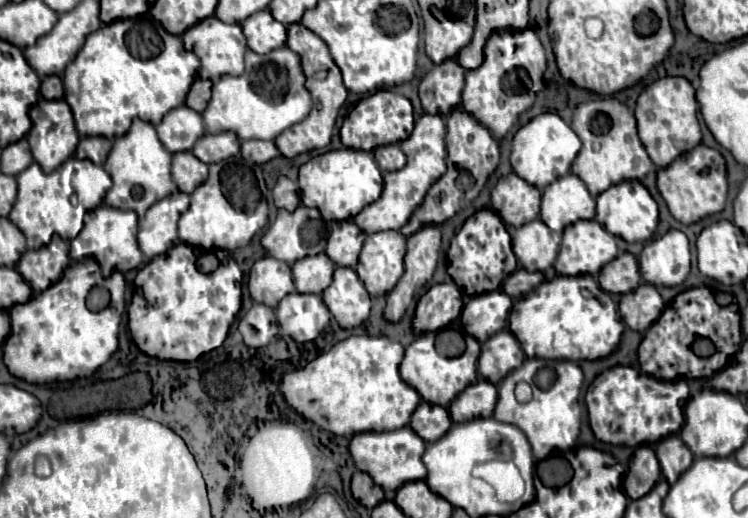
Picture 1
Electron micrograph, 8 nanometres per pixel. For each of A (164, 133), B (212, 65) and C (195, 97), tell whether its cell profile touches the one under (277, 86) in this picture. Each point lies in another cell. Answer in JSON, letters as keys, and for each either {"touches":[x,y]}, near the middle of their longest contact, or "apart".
{"A":{"touches":[203,122]},"B":{"touches":[230,74]},"C":{"touches":[210,97]}}

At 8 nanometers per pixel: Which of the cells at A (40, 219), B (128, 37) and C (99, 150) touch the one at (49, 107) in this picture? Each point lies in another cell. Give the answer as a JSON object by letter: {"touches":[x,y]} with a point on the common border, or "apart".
{"A":{"touches":[55,167]},"B":{"touches":[72,115]},"C":{"touches":[76,145]}}

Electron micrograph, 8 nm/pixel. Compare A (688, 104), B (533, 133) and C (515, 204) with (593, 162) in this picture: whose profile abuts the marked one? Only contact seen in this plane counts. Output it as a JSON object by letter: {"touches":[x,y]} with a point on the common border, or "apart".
{"A":{"touches":[640,139]},"B":{"touches":[579,149]},"C":"apart"}

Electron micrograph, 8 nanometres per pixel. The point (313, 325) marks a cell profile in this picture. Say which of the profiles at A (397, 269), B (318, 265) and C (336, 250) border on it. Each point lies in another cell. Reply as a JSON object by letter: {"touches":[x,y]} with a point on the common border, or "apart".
{"A":"apart","B":{"touches":[308,293]},"C":"apart"}

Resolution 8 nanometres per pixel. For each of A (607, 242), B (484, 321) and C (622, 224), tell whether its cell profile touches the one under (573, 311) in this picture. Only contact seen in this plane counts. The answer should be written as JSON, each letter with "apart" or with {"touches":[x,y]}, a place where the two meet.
{"A":{"touches":[575,275]},"B":{"touches":[508,314]},"C":"apart"}

